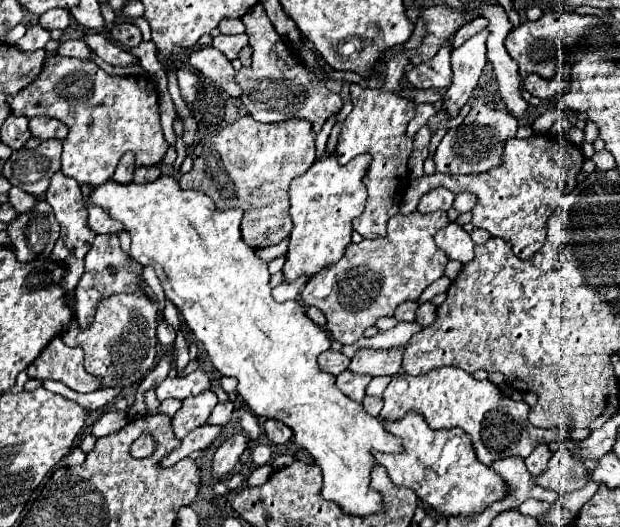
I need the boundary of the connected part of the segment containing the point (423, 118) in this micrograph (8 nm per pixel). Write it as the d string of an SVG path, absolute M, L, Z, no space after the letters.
M419 103L419 105L415 107L415 117L409 121L407 133L409 133L411 137L415 137L417 129L423 127L423 125L427 125L427 119L429 119L431 115L435 115L435 107L433 107L431 103Z

